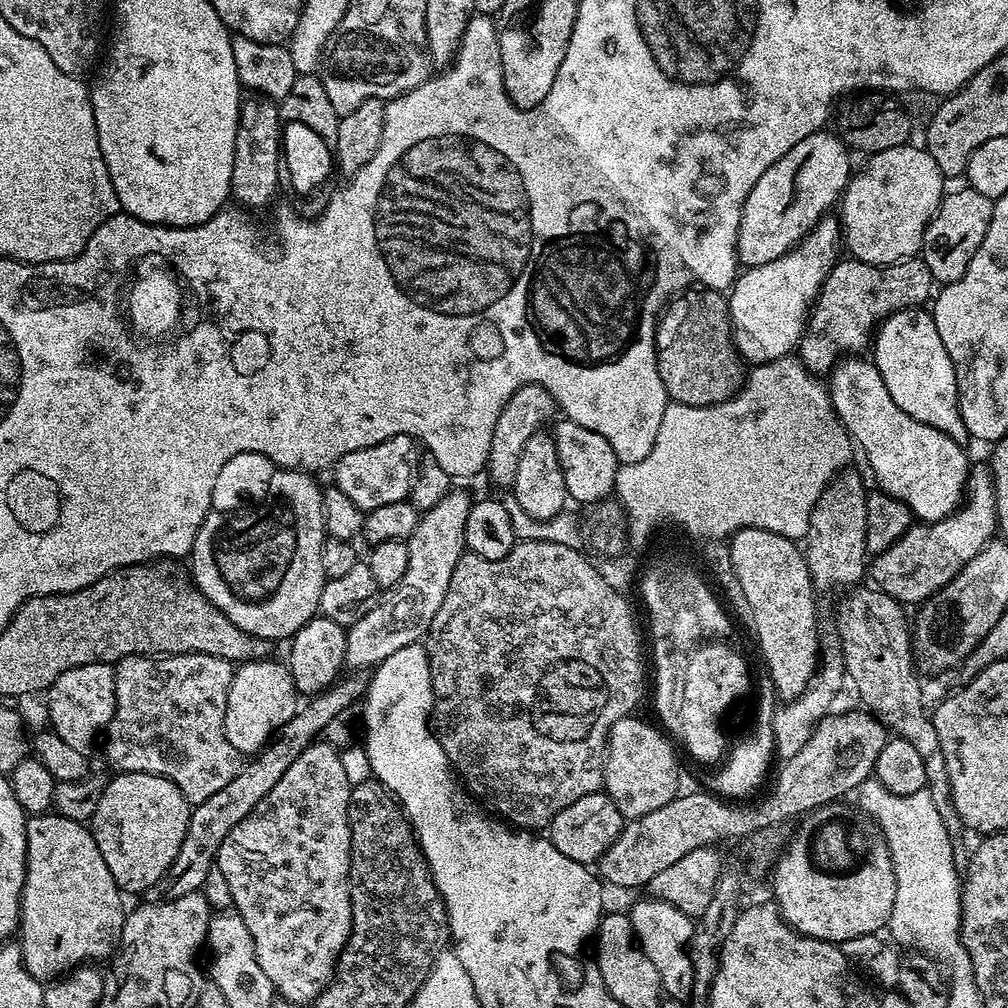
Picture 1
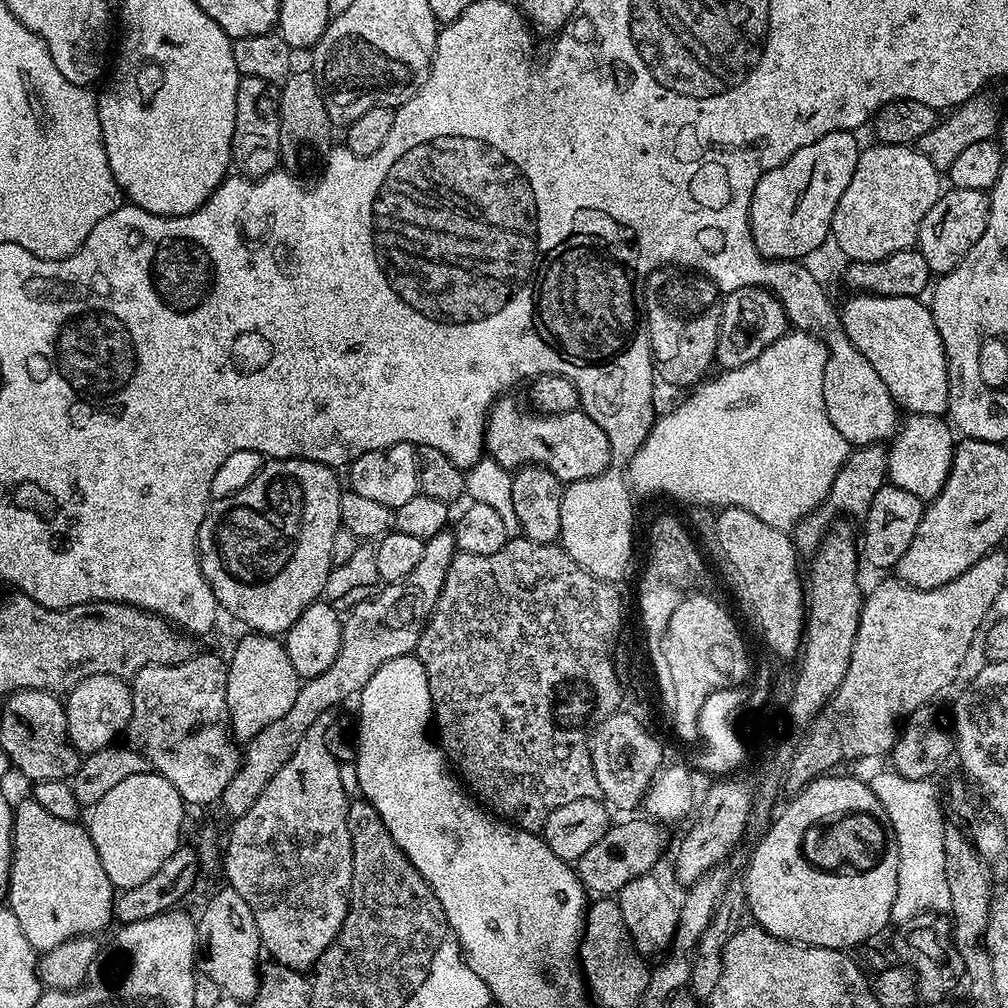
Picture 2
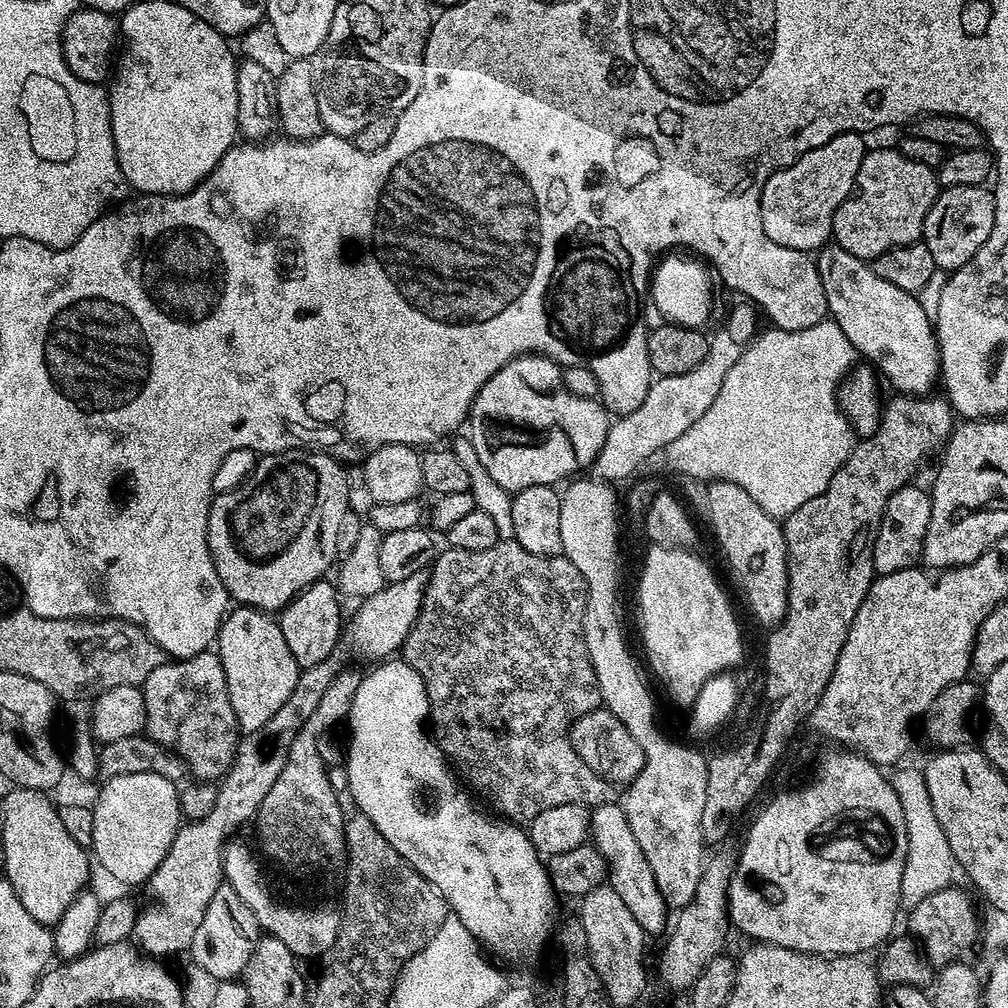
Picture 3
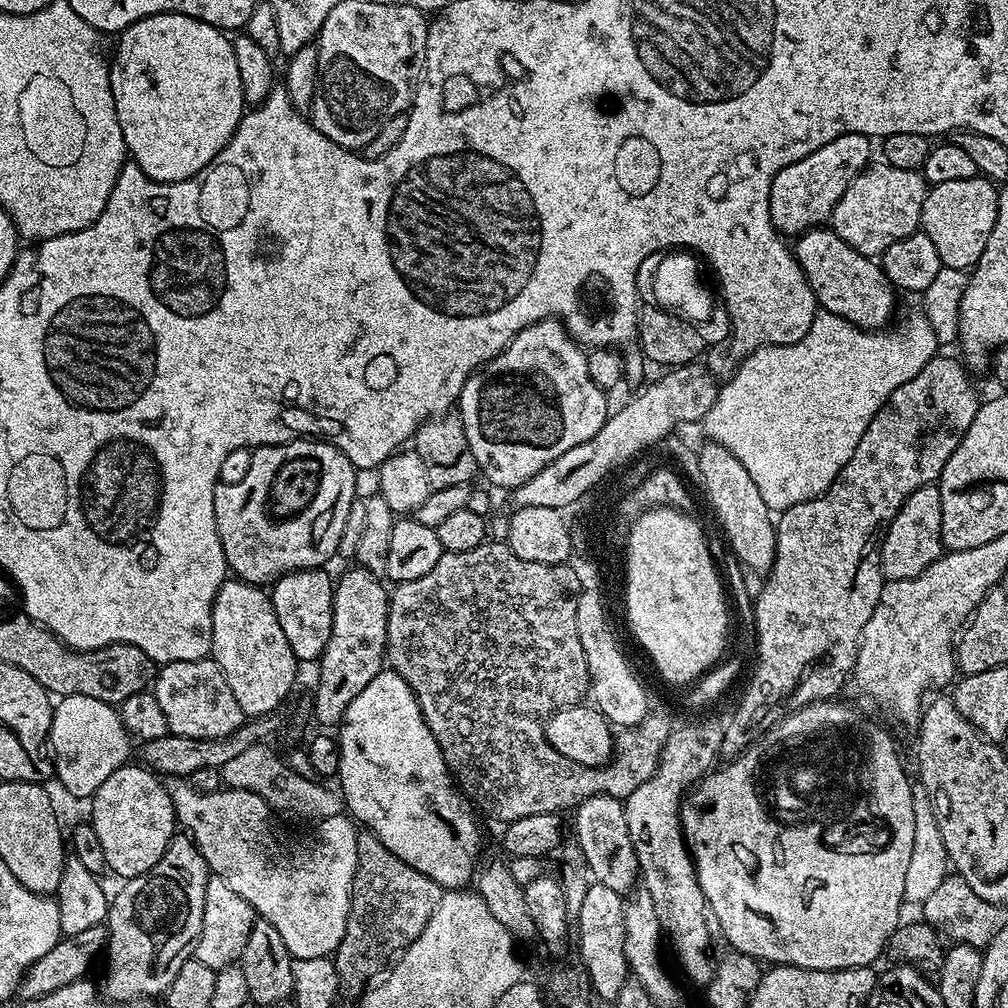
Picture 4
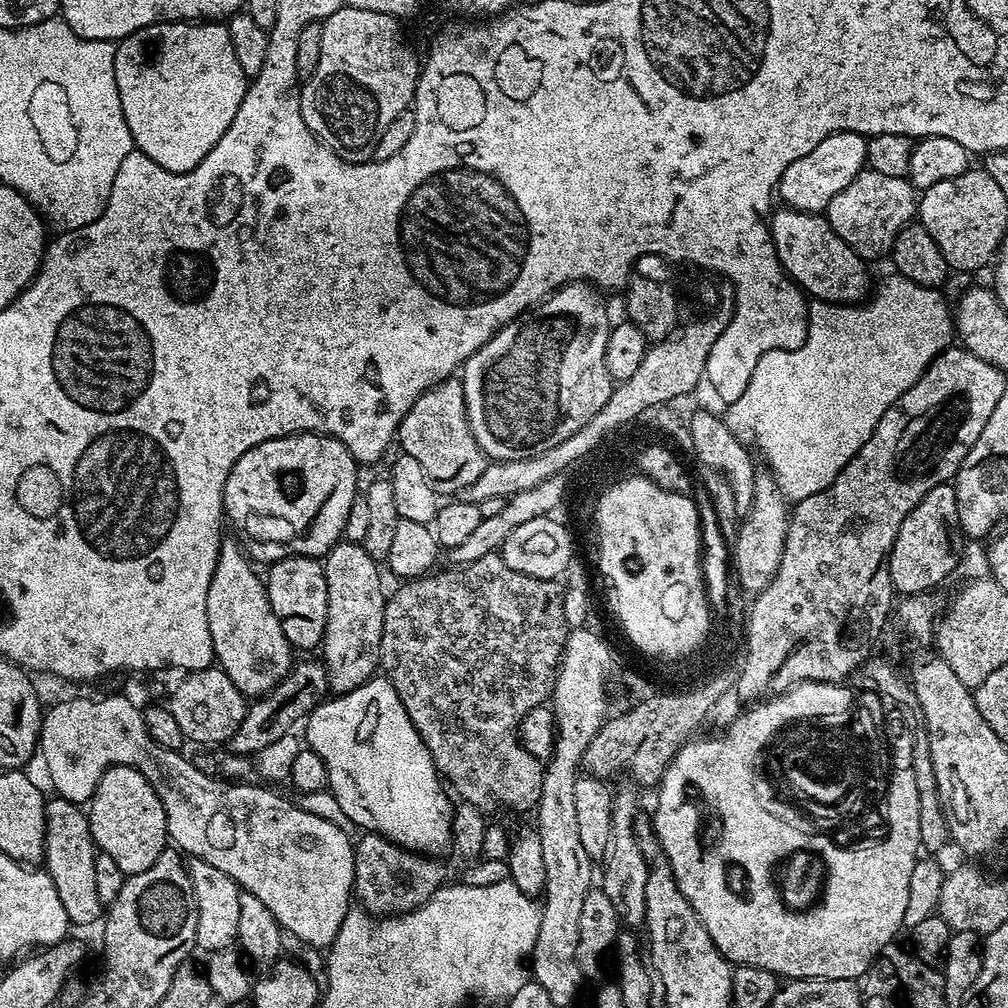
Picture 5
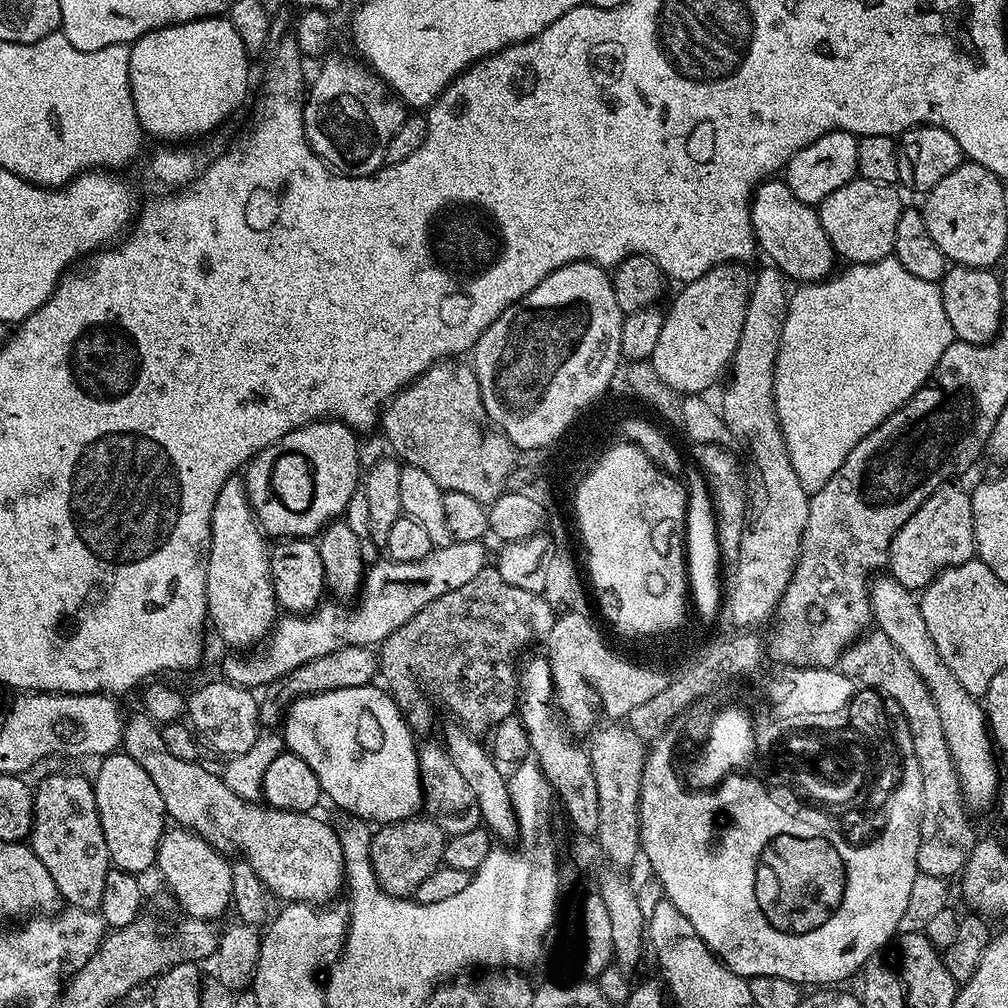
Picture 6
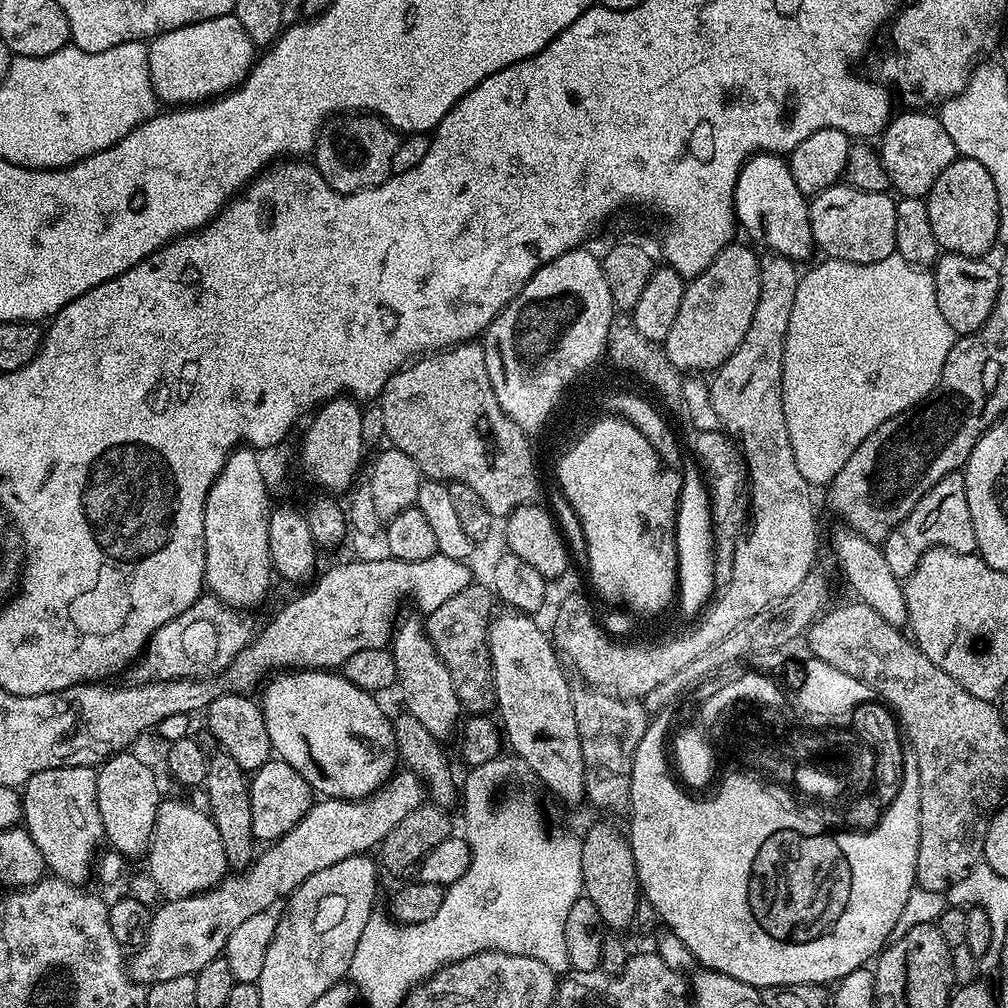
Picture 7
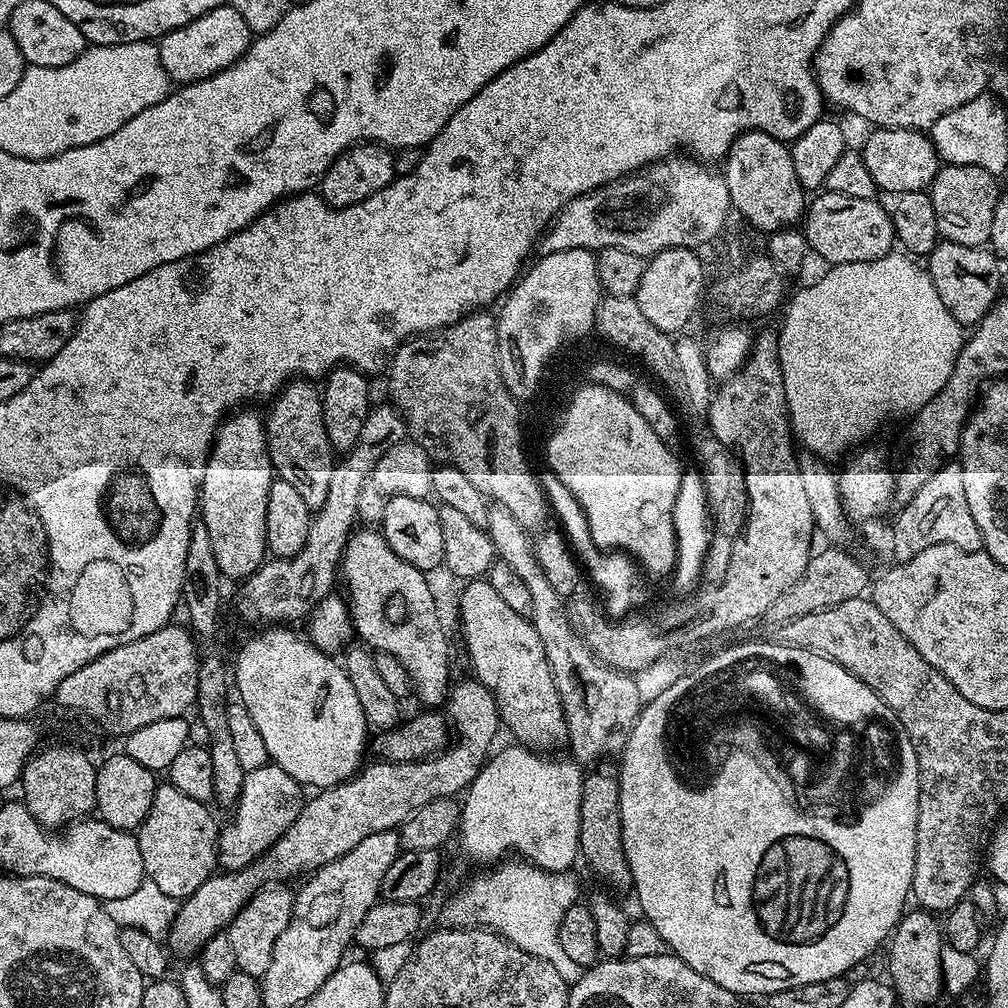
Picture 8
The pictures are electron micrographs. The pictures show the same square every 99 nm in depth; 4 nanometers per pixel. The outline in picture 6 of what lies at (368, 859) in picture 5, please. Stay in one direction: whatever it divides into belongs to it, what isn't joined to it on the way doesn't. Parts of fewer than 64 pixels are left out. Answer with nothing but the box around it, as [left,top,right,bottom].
[370,818,446,898]

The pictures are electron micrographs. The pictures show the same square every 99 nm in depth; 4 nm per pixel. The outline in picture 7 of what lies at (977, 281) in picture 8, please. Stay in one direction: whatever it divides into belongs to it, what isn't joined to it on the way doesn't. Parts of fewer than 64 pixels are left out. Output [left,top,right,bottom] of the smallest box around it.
[931,252,1000,337]

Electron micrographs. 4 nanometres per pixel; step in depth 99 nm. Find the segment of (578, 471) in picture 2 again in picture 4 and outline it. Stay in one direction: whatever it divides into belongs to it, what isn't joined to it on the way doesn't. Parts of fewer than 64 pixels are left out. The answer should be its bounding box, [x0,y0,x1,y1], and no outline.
[458,318,610,490]

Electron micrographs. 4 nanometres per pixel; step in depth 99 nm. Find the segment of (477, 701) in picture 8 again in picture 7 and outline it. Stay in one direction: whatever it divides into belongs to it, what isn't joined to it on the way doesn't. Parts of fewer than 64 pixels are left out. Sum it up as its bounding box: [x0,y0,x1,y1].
[127,771,426,986]

